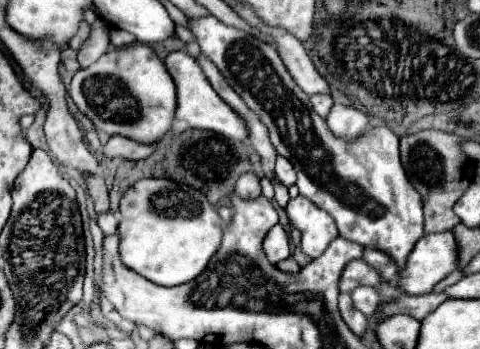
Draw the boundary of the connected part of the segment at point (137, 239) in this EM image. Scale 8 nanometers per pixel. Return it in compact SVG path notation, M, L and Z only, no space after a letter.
M142 178L120 198L118 236L120 260L126 268L158 286L178 286L206 268L220 246L222 220L202 192L172 180Z

